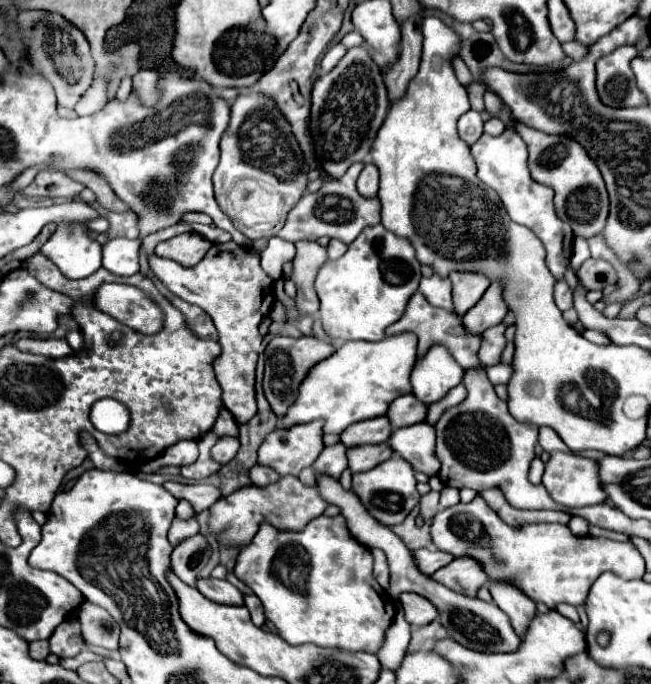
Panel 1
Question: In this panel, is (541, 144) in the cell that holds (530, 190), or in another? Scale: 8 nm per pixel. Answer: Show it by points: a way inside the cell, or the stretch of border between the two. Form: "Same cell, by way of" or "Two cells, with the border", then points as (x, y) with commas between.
Two cells, with the border (514, 129), (527, 145), (529, 153), (528, 167), (532, 179), (553, 189), (556, 215), (565, 224), (570, 225), (575, 236)

